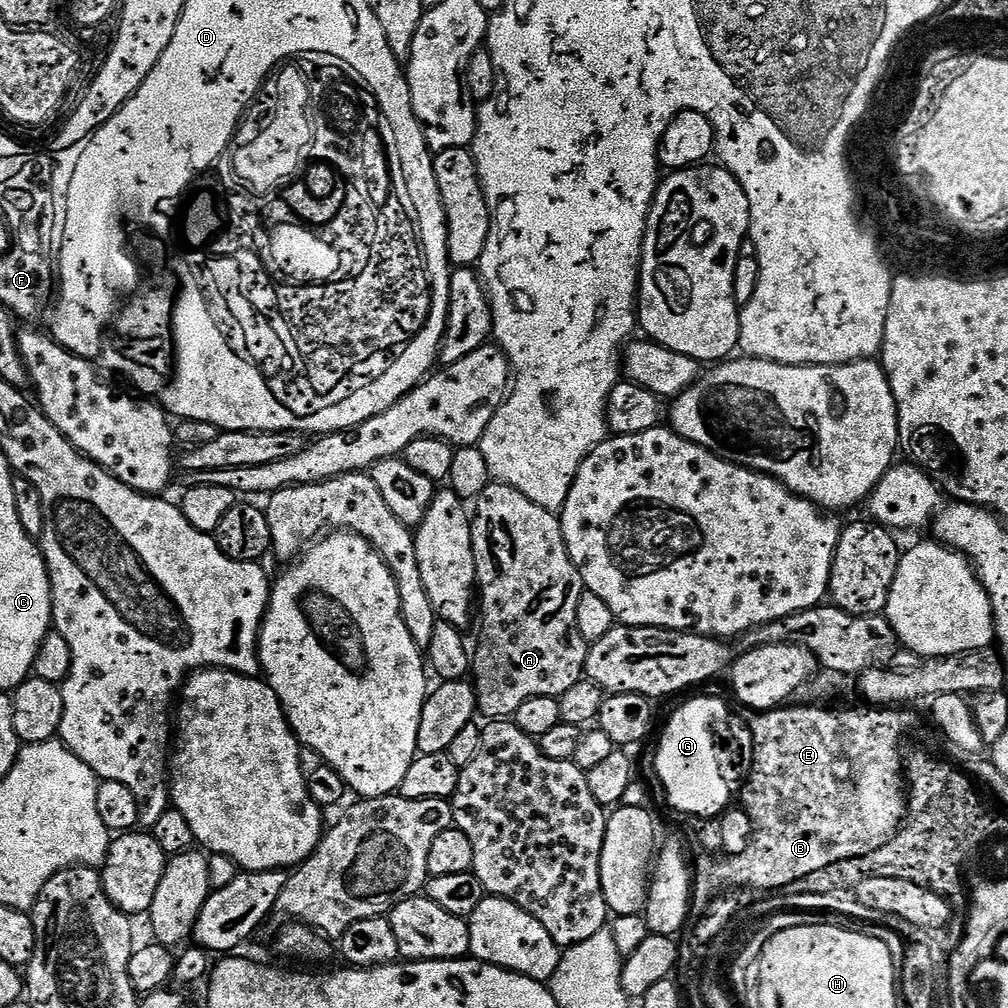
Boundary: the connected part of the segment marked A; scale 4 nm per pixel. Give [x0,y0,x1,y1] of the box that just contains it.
[472,482,590,721]

